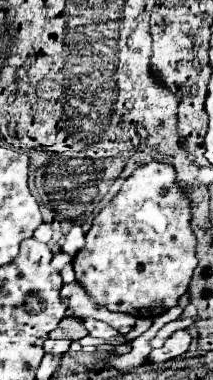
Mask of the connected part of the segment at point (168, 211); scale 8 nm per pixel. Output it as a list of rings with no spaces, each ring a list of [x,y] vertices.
[[[151,162],[139,166],[121,186],[117,196],[95,216],[91,230],[85,234],[85,246],[73,258],[75,280],[83,286],[85,294],[111,312],[131,314],[135,318],[155,318],[165,310],[177,306],[177,300],[187,292],[195,258],[195,234],[189,228],[189,200],[181,194],[175,182],[171,164]]]

